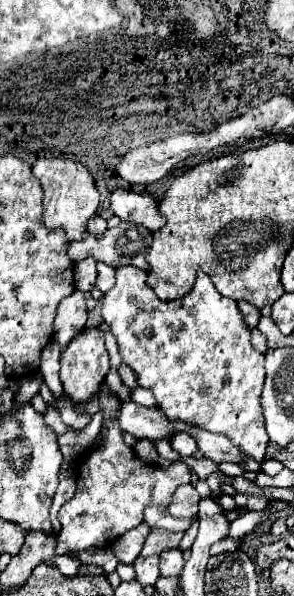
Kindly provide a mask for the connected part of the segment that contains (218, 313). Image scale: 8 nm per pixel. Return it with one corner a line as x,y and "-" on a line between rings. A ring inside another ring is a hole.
118,266
114,268
114,276
116,282
102,300
102,318
118,338
120,356
136,374
138,384
148,386
154,392
166,418
182,420
208,432
224,434
250,458
262,462
268,444
264,414
260,406
260,394
266,378
264,354
252,348
250,330
244,324
236,302
222,296
204,270
198,272
196,284
188,294
168,302
156,298
154,290
146,284
146,272
136,266

